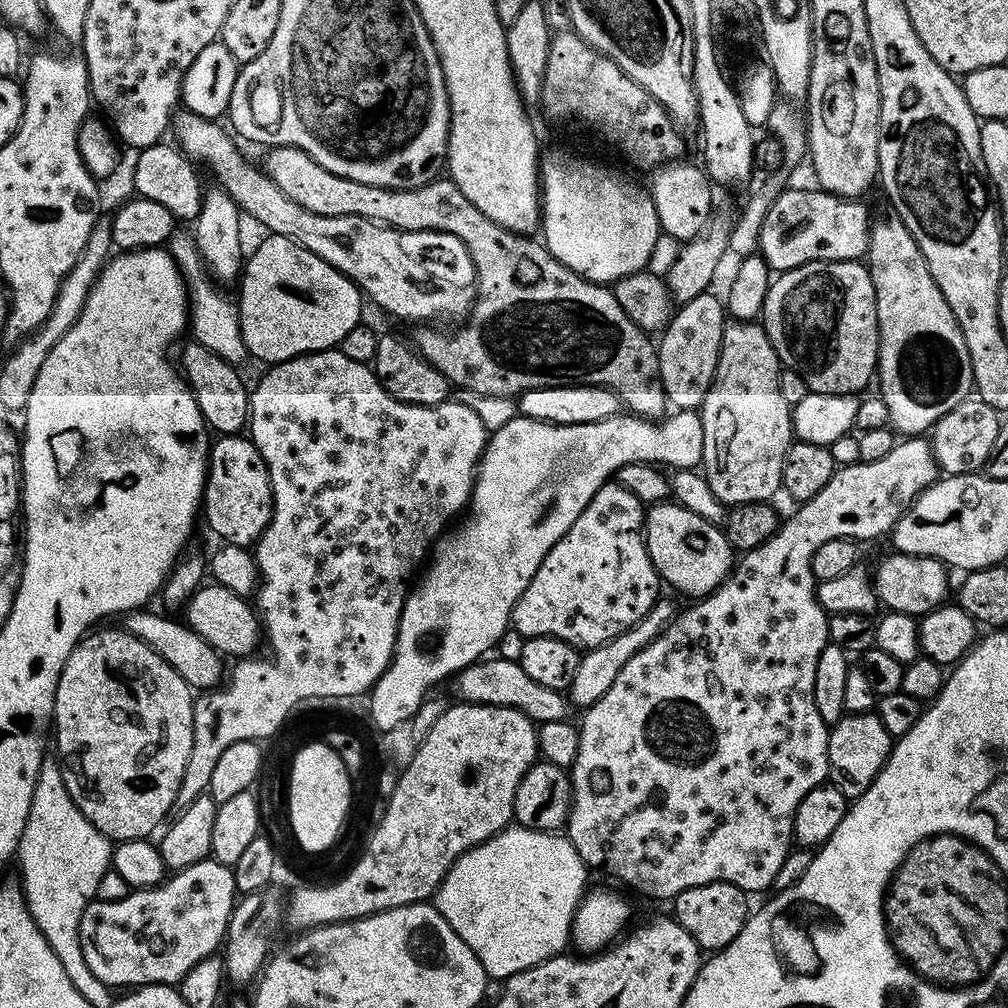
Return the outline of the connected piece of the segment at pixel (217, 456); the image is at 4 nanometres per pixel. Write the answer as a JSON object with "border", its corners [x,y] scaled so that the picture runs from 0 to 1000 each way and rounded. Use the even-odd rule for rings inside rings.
{"border":[[[219,432],[206,449],[206,477],[202,480],[200,516],[223,540],[249,545],[270,517],[270,479],[266,459],[245,432]]]}

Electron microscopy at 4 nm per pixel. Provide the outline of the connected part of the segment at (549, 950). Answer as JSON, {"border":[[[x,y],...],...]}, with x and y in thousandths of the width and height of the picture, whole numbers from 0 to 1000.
{"border":[[[505,819],[455,849],[434,881],[431,899],[438,911],[446,915],[450,927],[470,942],[474,954],[478,954],[481,969],[488,971],[489,968],[493,974],[499,974],[514,966],[514,962],[522,962],[547,948],[557,947],[563,941],[560,939],[564,939],[567,913],[584,880],[583,868],[583,858],[573,843],[569,843],[563,828]]]}

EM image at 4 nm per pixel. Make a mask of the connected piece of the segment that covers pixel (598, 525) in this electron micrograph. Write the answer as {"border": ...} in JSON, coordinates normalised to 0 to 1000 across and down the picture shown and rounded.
{"border":[[[610,478],[597,481],[589,494],[585,494],[581,506],[573,510],[569,522],[565,522],[542,550],[530,573],[526,573],[522,585],[508,603],[507,622],[521,633],[549,631],[569,640],[572,645],[582,645],[605,637],[605,633],[632,619],[657,591],[657,576],[645,558],[639,537],[640,507],[640,501],[617,481]]]}

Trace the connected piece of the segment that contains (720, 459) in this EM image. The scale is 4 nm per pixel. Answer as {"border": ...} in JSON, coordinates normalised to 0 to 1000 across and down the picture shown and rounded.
{"border":[[[726,317],[719,322],[709,375],[692,407],[698,427],[696,471],[708,494],[719,502],[757,500],[765,497],[770,487],[775,487],[780,450],[788,438],[786,403],[777,395],[772,382],[775,364],[755,320]]]}

